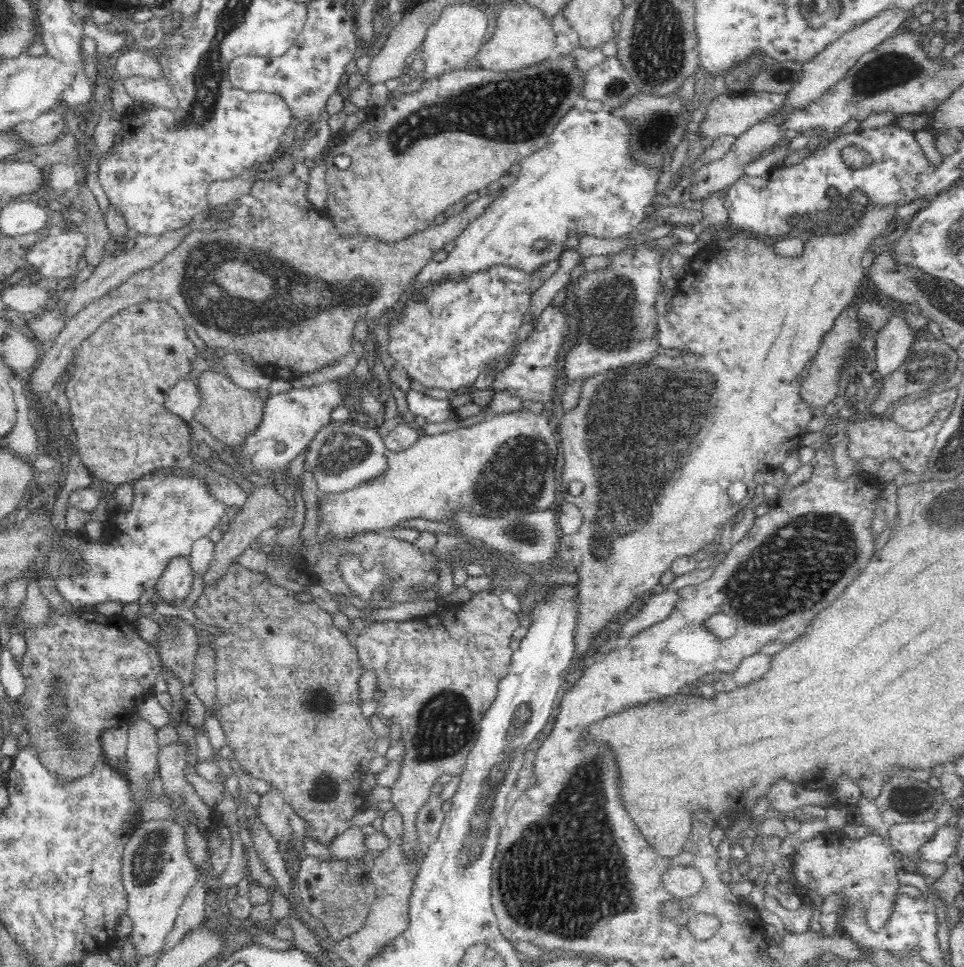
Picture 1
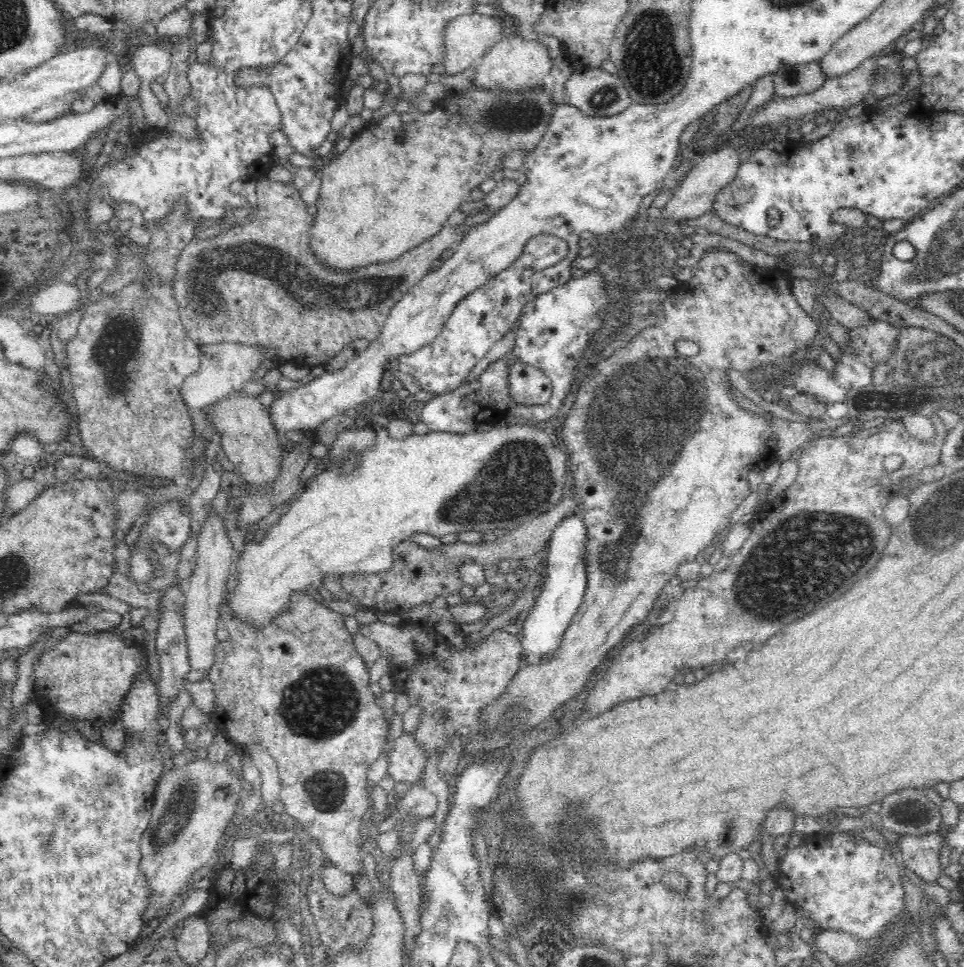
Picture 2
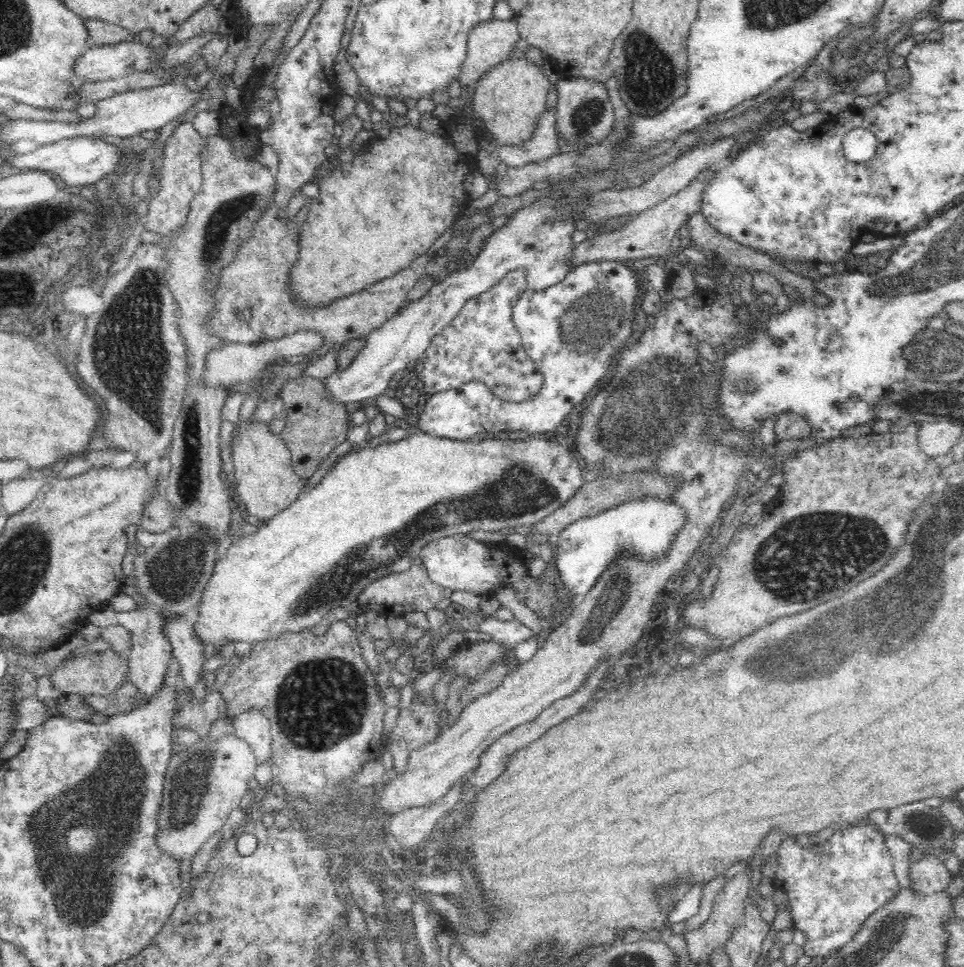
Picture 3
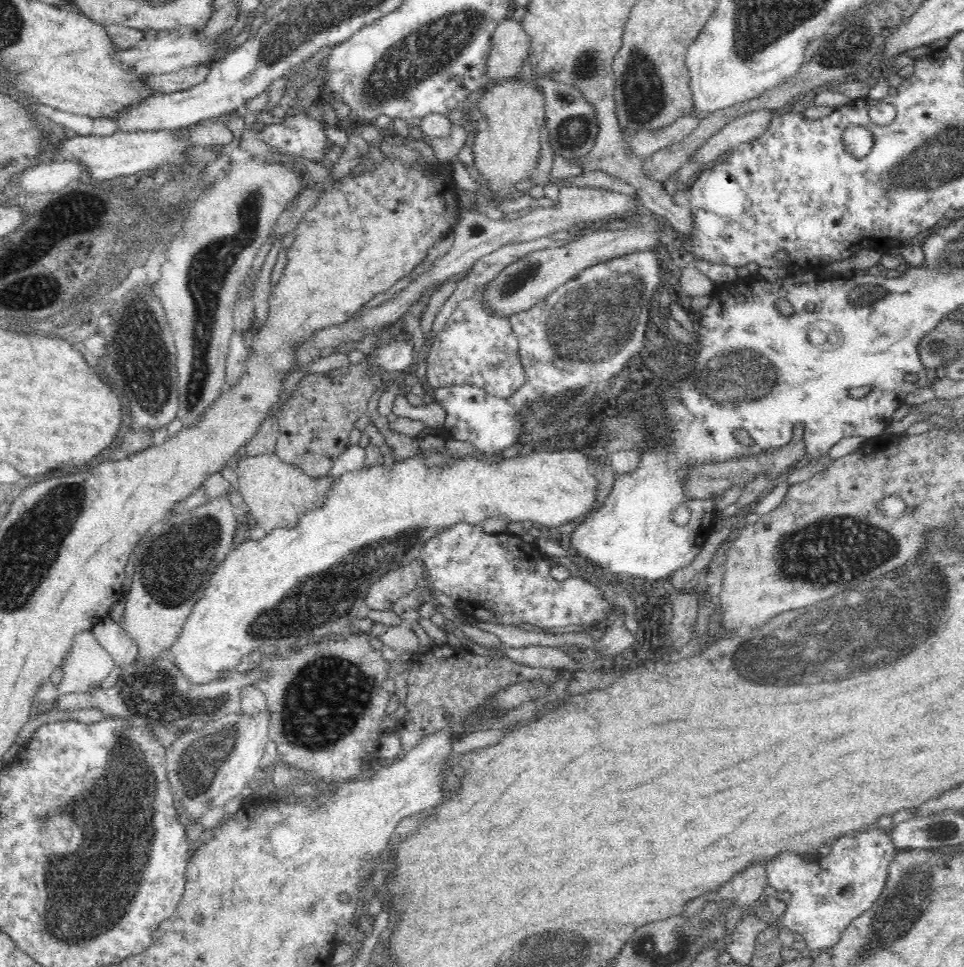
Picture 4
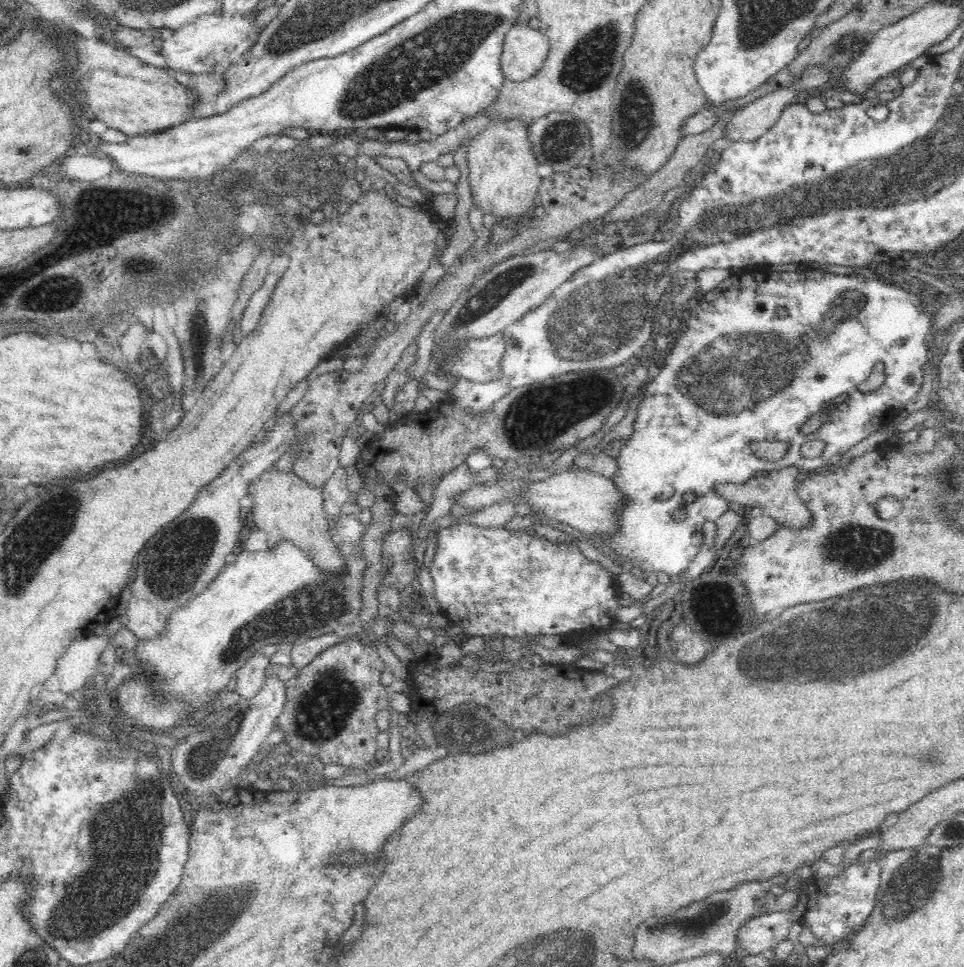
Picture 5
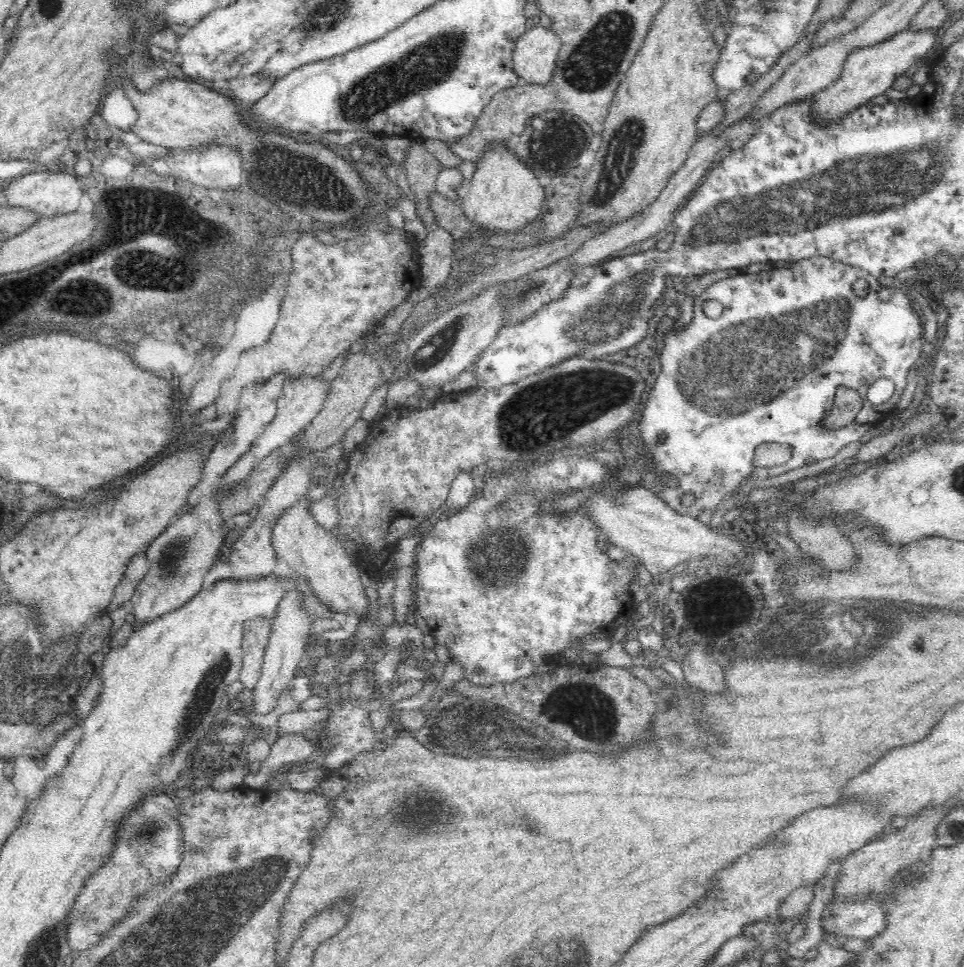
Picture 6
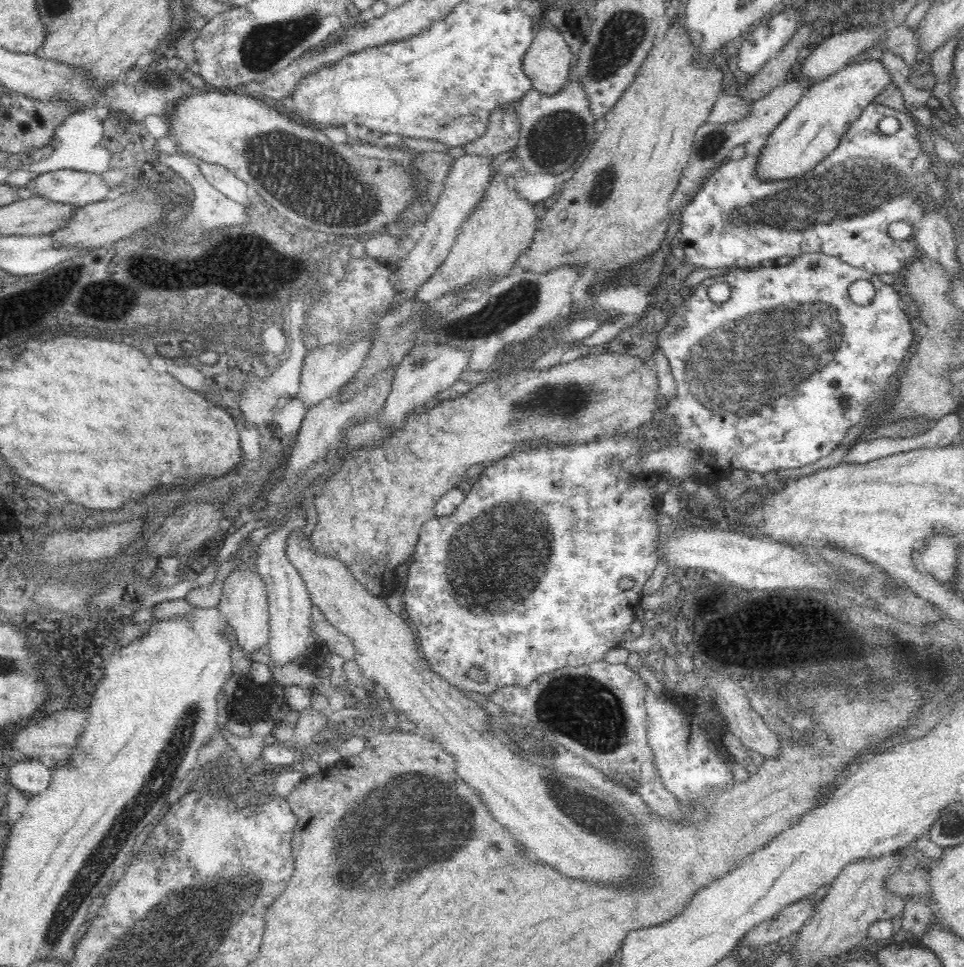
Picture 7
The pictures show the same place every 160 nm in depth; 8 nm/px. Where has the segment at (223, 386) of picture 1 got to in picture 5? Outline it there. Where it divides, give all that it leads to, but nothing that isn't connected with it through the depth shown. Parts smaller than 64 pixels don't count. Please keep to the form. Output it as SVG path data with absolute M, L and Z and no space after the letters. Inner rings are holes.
M271 467L248 485L247 491L255 504L250 510L253 524L255 528L265 532L268 547L274 548L276 542L288 540L308 553L308 557L316 563L320 571L343 573L345 560L329 535L322 490L323 487L313 487L293 472L277 472Z

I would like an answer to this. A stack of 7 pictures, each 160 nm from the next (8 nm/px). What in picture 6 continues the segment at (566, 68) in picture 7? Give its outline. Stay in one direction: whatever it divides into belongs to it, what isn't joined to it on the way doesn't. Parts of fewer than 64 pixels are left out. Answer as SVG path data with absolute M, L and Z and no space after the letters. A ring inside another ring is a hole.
M541 24L530 28L515 42L513 71L523 83L548 84L556 68L560 47L560 37L553 30Z

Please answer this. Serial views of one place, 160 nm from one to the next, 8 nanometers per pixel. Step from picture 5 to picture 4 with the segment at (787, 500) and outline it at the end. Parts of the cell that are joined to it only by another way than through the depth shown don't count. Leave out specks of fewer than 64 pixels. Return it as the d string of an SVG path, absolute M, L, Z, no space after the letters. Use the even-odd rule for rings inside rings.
M801 423L793 429L793 440L787 445L781 446L778 450L760 451L759 453L748 455L748 458L740 458L728 460L728 462L720 462L720 464L702 464L690 465L687 468L687 477L684 483L684 494L693 502L699 499L708 499L712 496L723 496L724 492L732 486L732 484L748 484L761 474L767 474L770 481L777 480L781 474L784 474L794 464L804 459L806 447L804 447L803 434L805 426Z

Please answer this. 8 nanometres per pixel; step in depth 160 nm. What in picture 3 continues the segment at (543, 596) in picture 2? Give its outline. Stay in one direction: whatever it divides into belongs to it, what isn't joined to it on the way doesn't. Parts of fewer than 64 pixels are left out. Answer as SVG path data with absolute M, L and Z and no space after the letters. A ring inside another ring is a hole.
M653 496L630 498L594 516L569 524L553 539L556 547L555 573L560 576L568 600L588 594L598 577L620 553L634 553L642 561L651 561L667 553L674 537L680 534L685 514L679 506Z

